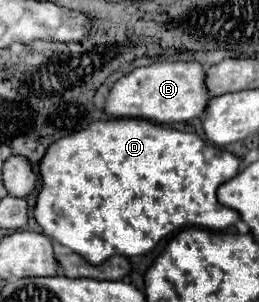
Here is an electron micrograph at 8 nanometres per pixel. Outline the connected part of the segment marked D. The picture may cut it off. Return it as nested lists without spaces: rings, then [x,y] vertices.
[[[119,118],[119,120],[99,120],[99,122],[91,122],[87,128],[65,136],[63,140],[57,140],[55,144],[51,144],[51,148],[45,152],[39,170],[41,170],[41,178],[43,178],[43,186],[39,190],[37,196],[37,206],[35,206],[35,218],[41,224],[43,232],[47,236],[51,236],[53,240],[57,240],[59,244],[71,248],[73,252],[77,252],[79,256],[83,256],[87,262],[91,264],[103,264],[107,258],[121,254],[121,256],[141,256],[147,254],[155,248],[155,244],[159,240],[163,240],[165,236],[179,232],[187,226],[199,226],[199,228],[211,228],[211,230],[225,230],[229,226],[233,226],[239,220],[239,214],[231,208],[225,208],[223,204],[219,204],[217,200],[217,188],[235,178],[239,174],[239,166],[241,166],[241,158],[235,156],[233,152],[227,152],[203,138],[199,138],[197,134],[189,134],[189,132],[179,132],[173,128],[165,128],[159,124],[153,124],[149,120],[137,120],[137,118]]]

